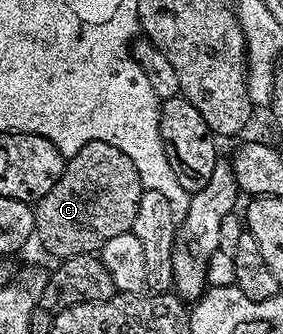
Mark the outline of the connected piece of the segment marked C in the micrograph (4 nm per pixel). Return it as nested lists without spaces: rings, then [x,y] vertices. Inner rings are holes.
[[[95,140],[78,154],[67,157],[62,174],[54,186],[41,200],[35,201],[36,214],[35,239],[40,239],[40,244],[55,258],[67,258],[70,256],[87,256],[99,253],[101,246],[110,242],[110,238],[117,234],[126,234],[132,231],[134,214],[138,214],[138,202],[146,191],[144,183],[140,181],[138,166],[118,146],[110,146],[110,142]]]

